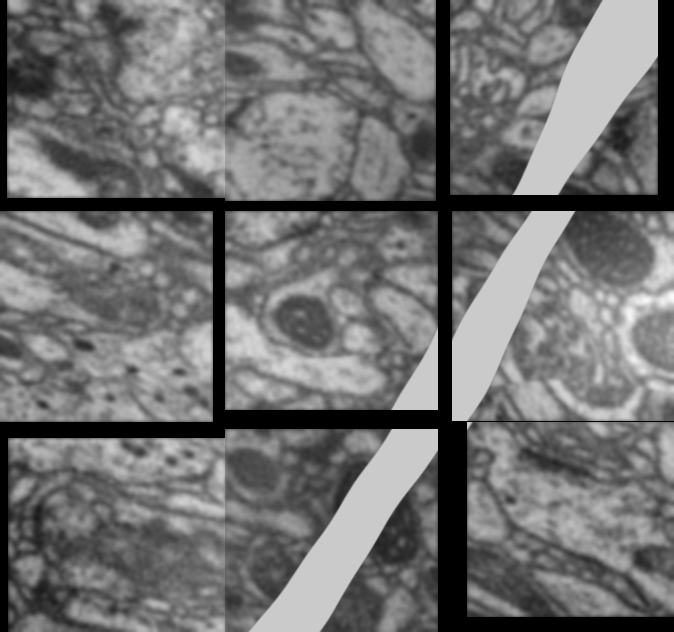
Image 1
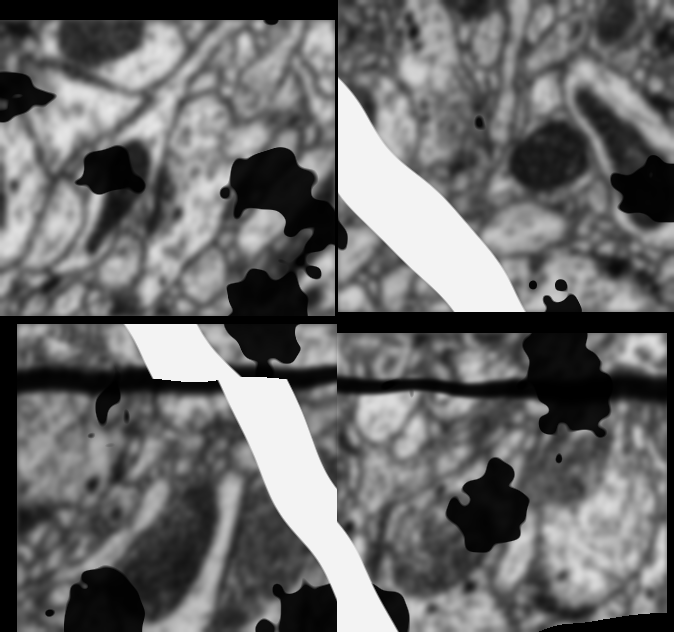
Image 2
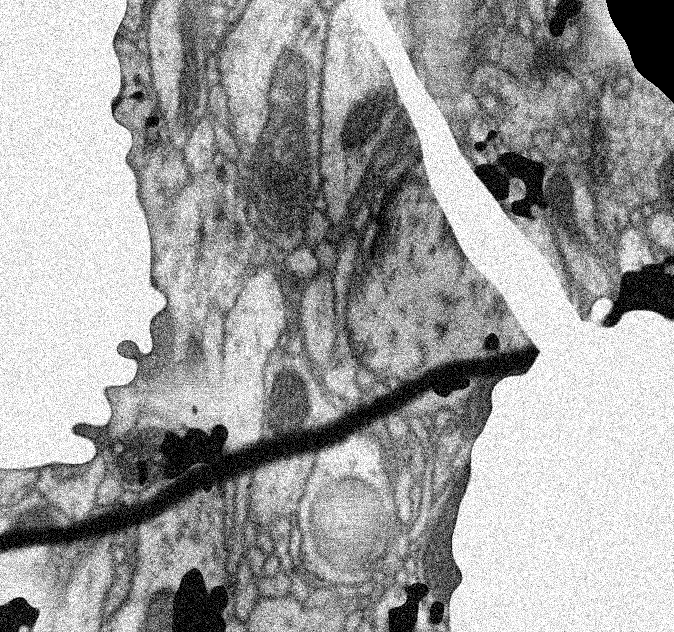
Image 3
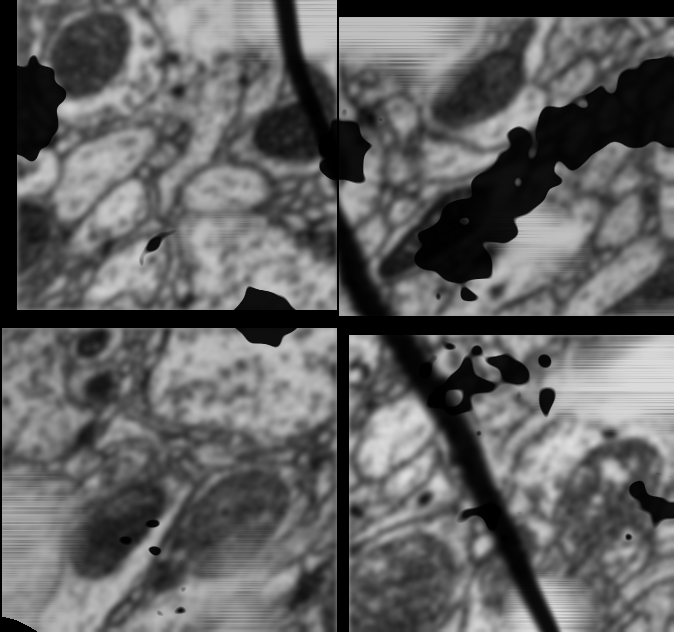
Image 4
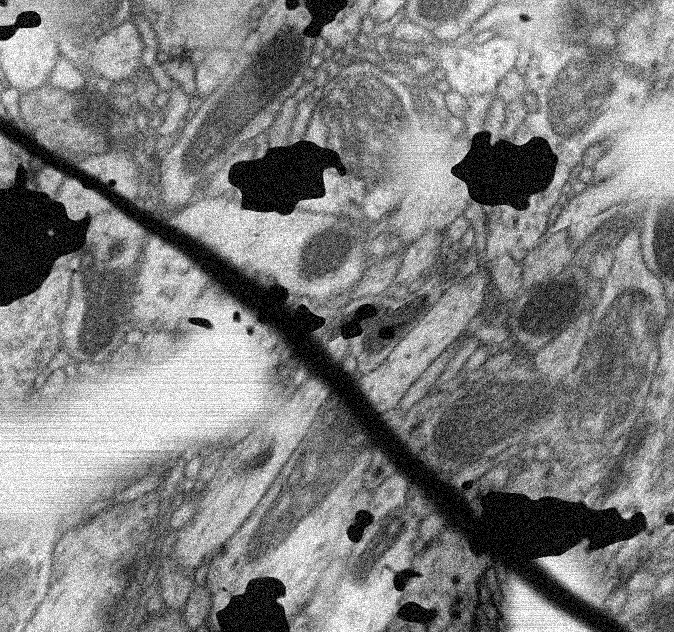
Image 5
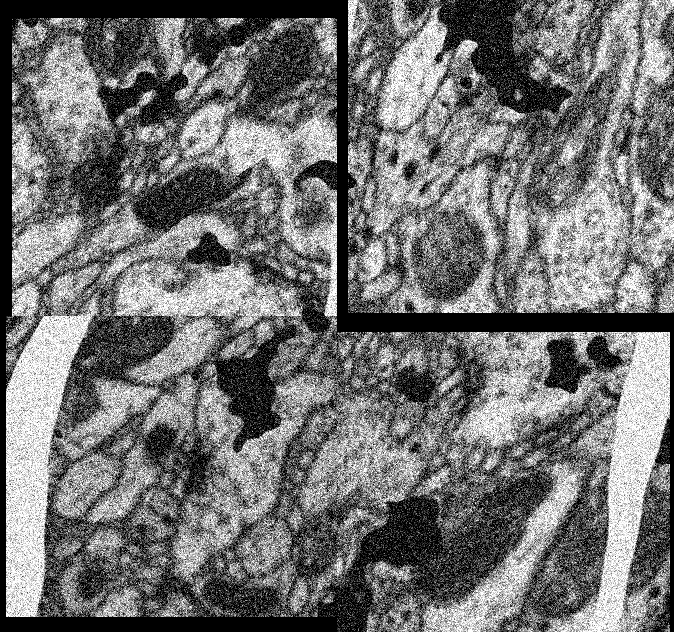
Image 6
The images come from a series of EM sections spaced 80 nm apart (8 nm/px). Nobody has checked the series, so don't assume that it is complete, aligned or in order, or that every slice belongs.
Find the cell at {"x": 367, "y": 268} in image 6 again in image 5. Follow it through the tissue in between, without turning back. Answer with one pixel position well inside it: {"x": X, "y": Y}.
{"x": 392, "y": 495}

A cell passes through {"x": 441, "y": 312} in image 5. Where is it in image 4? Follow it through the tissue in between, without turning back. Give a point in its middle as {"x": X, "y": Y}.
{"x": 398, "y": 430}

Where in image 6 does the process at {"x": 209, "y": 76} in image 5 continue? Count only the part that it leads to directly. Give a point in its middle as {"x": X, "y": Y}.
{"x": 200, "y": 133}

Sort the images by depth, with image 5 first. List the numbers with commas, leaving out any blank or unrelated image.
5, 3, 1, 6, 2, 4

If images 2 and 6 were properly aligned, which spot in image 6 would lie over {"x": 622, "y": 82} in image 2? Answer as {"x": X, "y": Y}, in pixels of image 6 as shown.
{"x": 280, "y": 125}

